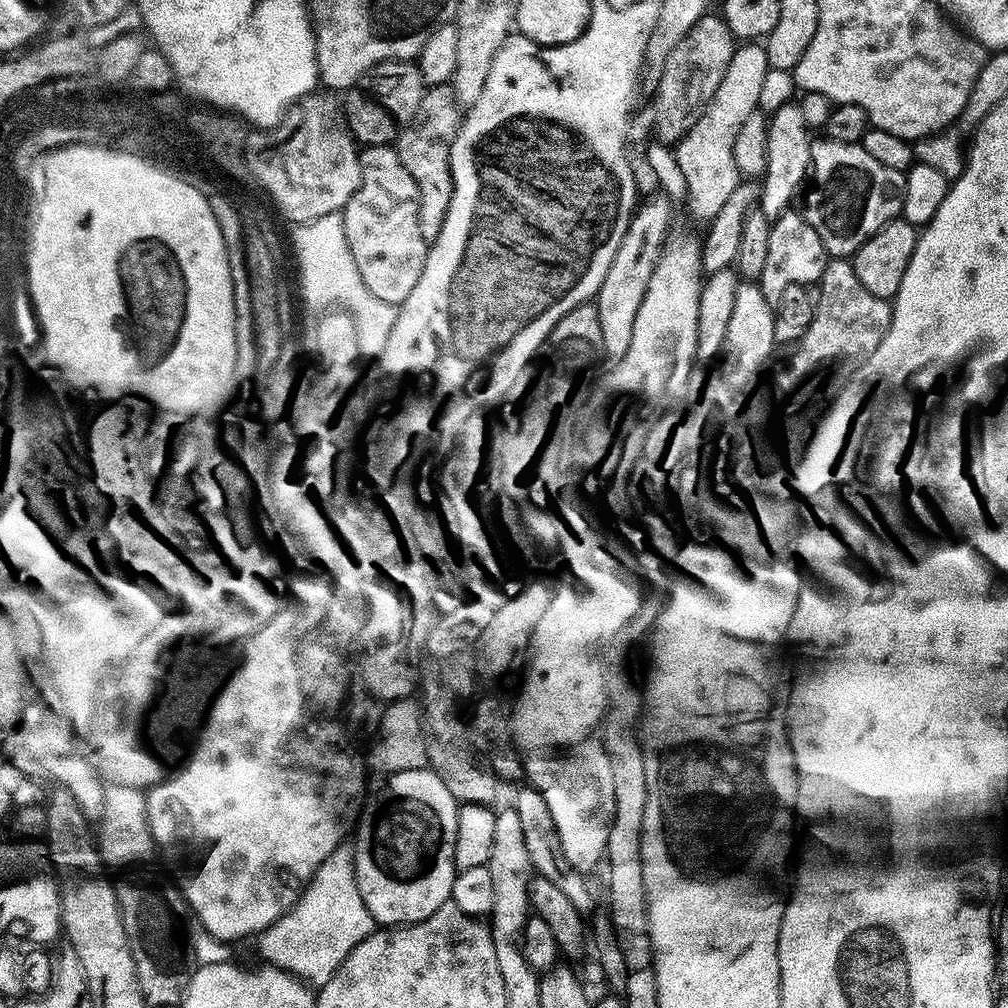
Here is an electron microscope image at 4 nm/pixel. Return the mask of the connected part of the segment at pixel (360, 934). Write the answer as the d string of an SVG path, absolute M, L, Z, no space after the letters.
M349 843L335 848L300 893L292 907L255 939L259 956L269 967L291 972L314 988L325 985L350 950L376 930L356 882L355 849Z

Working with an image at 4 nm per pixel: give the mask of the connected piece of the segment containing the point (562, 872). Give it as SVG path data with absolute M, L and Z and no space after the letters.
M525 784L524 787L517 790L512 807L518 814L518 818L521 819L522 834L525 835L526 850L529 851L533 871L537 875L549 879L566 898L570 899L581 916L586 918L593 915L597 911L596 900L585 881L587 880L585 875L576 868L572 868L565 858L561 849L561 840L558 838L557 827L554 826L553 815L546 806L543 793L531 785Z

